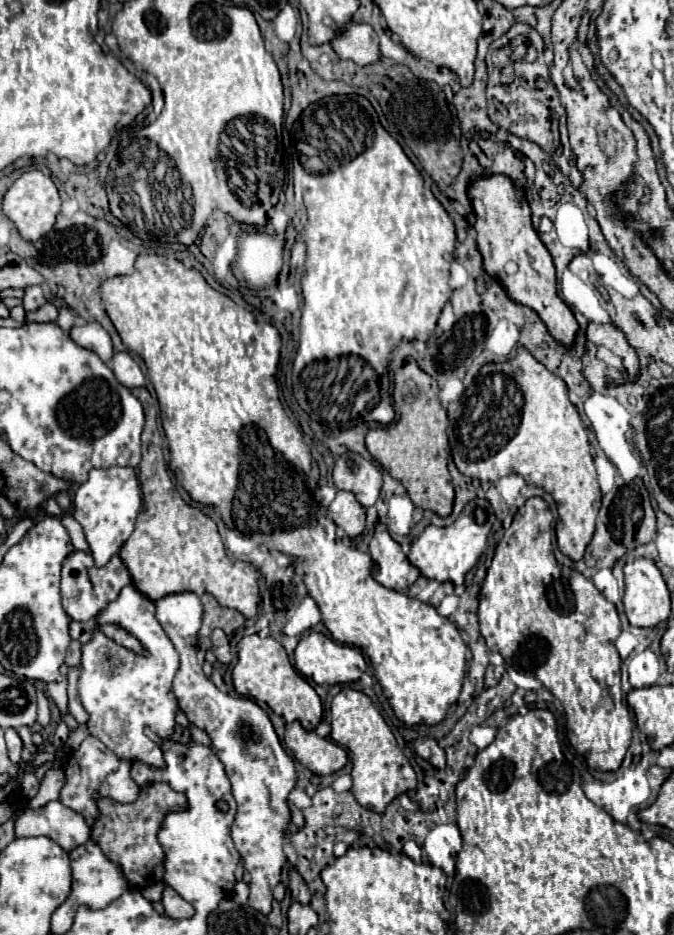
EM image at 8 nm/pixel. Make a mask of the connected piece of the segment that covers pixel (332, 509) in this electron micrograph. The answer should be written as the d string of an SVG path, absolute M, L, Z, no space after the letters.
M338 490L334 502L328 506L328 516L332 522L342 528L350 538L356 538L364 530L366 522L366 510L364 506L354 498L354 494L346 490Z

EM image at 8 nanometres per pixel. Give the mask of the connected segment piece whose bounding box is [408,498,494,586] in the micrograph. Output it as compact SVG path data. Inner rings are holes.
M484 498L470 500L452 526L448 528L428 526L418 538L414 538L408 558L424 578L438 582L452 582L454 586L460 586L464 584L466 574L472 570L472 566L480 560L482 552L486 550L486 540L492 530L492 524L494 524L494 510L490 502Z

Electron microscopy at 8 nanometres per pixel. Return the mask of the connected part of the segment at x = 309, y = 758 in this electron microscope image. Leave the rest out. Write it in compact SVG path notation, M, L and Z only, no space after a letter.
M298 722L288 726L284 744L302 766L320 776L334 774L348 762L348 754L342 746L328 738L320 738L316 732L304 730Z

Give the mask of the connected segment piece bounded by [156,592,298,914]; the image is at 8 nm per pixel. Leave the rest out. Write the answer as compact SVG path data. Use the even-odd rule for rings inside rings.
M192 592L168 594L156 602L156 618L180 656L180 668L174 678L174 694L178 698L180 710L188 716L190 724L202 728L210 736L210 748L226 766L232 794L238 802L232 840L242 856L244 868L250 874L248 904L262 914L270 914L274 900L272 890L280 882L282 866L286 864L284 836L290 828L288 794L298 780L294 760L284 752L268 714L254 700L228 696L204 676L202 666L196 660L198 630L202 624L200 598Z

